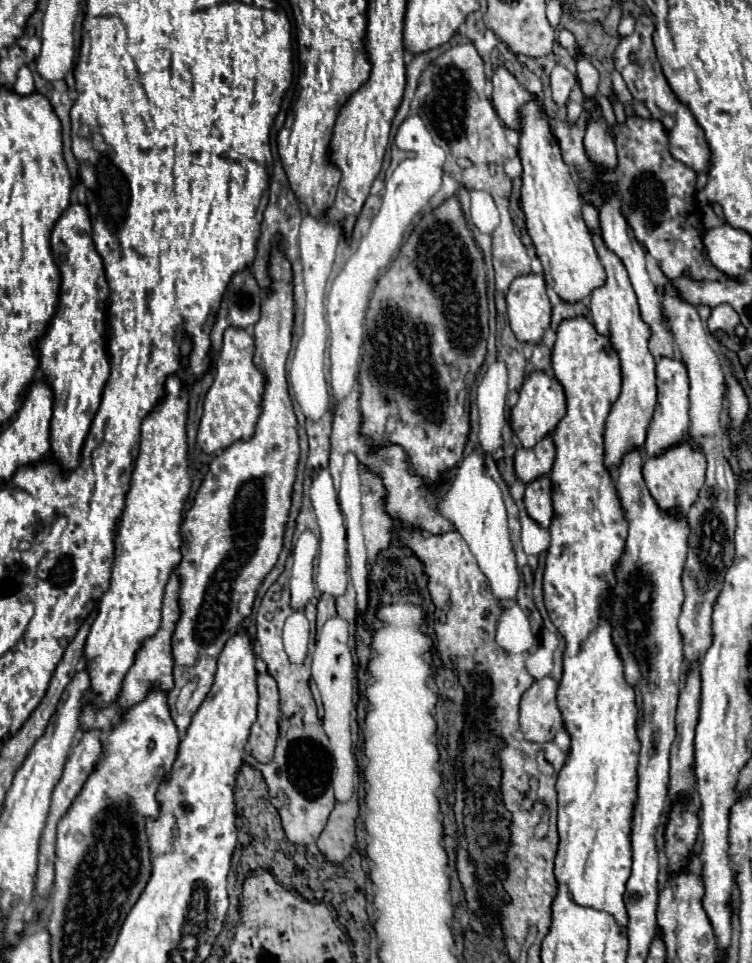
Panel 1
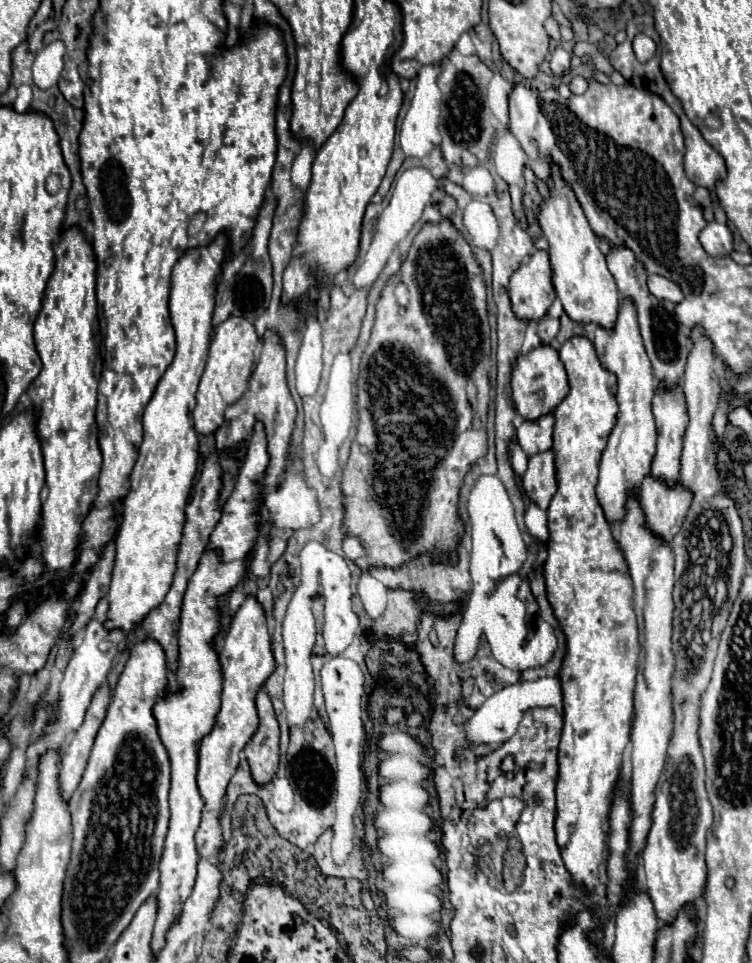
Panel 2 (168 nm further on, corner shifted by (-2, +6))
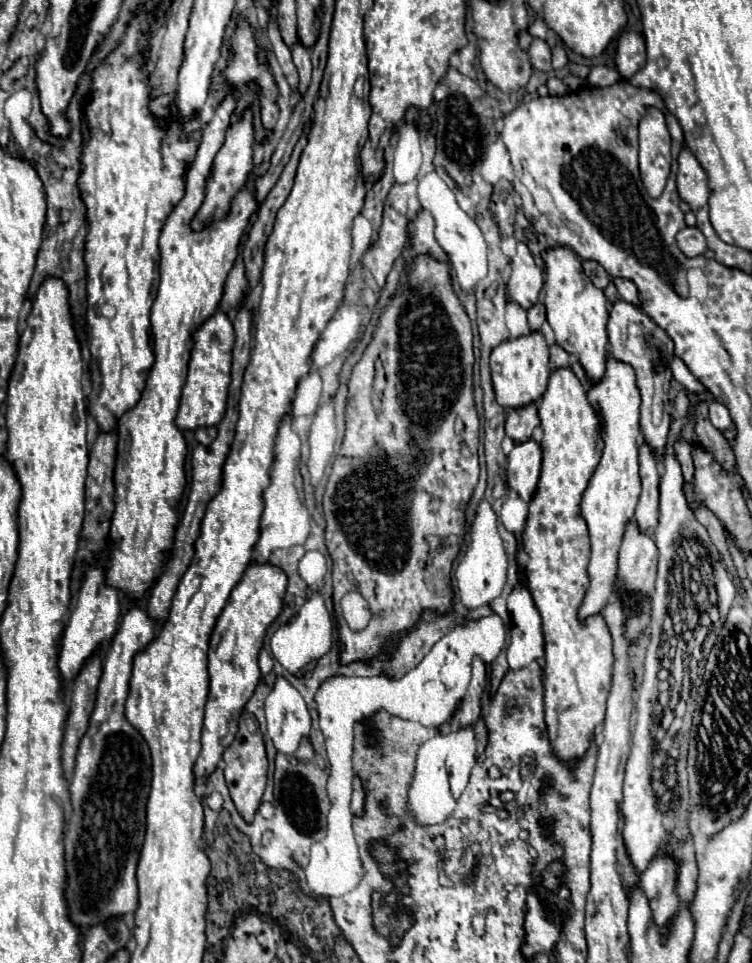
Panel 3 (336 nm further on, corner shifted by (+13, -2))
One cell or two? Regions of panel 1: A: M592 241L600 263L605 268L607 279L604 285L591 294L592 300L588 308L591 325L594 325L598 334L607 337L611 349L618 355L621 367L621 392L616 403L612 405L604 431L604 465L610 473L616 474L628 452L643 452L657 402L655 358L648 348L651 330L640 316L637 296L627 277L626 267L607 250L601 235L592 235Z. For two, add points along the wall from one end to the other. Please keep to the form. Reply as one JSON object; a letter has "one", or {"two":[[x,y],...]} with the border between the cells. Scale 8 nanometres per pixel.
{"A":"one"}

